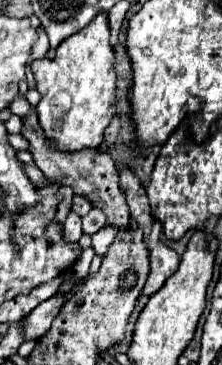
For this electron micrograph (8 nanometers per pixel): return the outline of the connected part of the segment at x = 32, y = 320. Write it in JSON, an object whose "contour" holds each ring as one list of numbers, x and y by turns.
{"contour":[[60,292,58,296,38,304,28,316,26,316,23,334,25,340,37,340,48,332,52,320,56,318,58,310,64,305,64,297,67,292]]}

